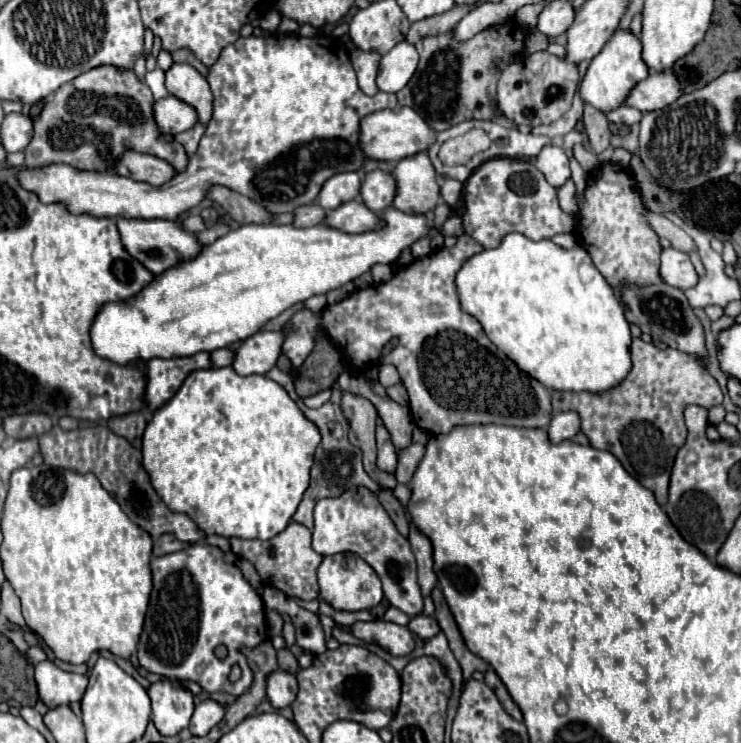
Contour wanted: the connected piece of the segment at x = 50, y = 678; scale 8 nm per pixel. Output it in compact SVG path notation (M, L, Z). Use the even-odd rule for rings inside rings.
M44 660L36 664L36 684L40 700L48 708L56 708L60 704L78 702L88 686L88 676L66 672L52 660Z

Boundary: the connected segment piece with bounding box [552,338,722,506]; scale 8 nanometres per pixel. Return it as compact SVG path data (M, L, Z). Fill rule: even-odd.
M634 338L630 354L634 366L620 386L604 394L552 392L552 406L554 412L578 412L590 446L612 452L642 486L654 492L658 504L666 506L672 464L688 436L684 408L690 404L704 408L722 404L722 390L692 354L674 348L660 350L642 338Z

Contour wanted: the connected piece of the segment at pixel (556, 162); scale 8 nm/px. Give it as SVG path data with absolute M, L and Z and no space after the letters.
M544 146L540 154L536 156L536 168L546 176L546 180L554 186L560 188L568 178L570 178L570 168L568 168L568 156L564 148L560 146Z

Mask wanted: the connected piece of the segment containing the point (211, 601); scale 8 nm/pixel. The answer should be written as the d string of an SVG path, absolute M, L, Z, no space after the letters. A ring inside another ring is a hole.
M188 546L180 552L172 552L166 556L152 558L152 594L150 604L146 612L146 624L144 632L140 634L138 642L138 662L142 668L146 668L152 674L162 674L176 680L192 680L202 686L206 692L230 692L234 696L240 696L250 690L254 674L248 666L248 660L244 654L238 652L240 646L256 648L260 642L268 640L268 624L266 624L266 610L264 602L258 596L258 592L250 586L250 582L242 576L240 568L236 564L228 564L224 560L224 552L218 546ZM216 646L226 646L228 656L224 660L216 658L214 650ZM232 666L240 666L242 676L238 682L228 682Z

